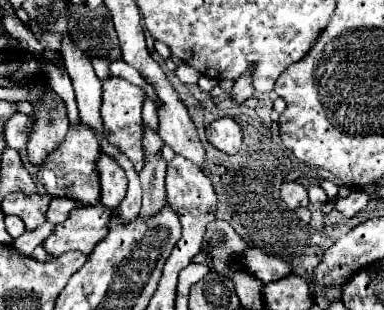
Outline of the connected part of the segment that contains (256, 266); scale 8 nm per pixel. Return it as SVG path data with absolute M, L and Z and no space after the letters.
M253 247L243 255L243 265L255 275L259 277L263 283L269 281L279 281L281 277L287 277L289 273L293 273L291 263L275 257L275 255L267 255L261 249Z

